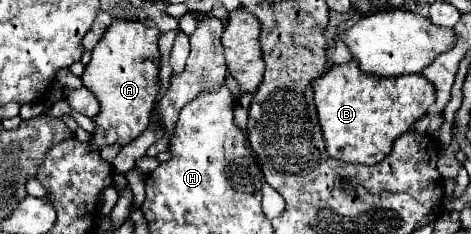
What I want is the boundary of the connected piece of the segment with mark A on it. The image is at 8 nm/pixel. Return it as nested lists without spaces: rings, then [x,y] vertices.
[[[113,19],[113,23],[107,27],[103,33],[101,41],[95,45],[91,53],[91,61],[85,65],[83,73],[83,85],[99,99],[101,111],[95,117],[95,131],[93,131],[93,149],[101,149],[111,143],[127,145],[133,139],[137,139],[143,131],[149,129],[149,119],[151,111],[157,99],[157,93],[161,91],[161,81],[159,81],[159,71],[161,71],[161,51],[159,51],[159,29],[157,27],[147,27],[141,21],[129,21],[129,19]]]

